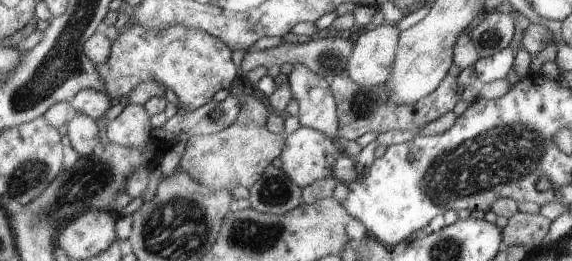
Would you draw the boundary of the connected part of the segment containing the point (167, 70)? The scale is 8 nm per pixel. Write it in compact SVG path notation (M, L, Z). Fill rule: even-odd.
M129 23L118 39L111 42L108 61L96 67L104 78L110 99L124 100L139 83L156 81L174 91L181 105L178 113L194 112L207 104L215 93L228 90L238 75L226 42L202 30L181 25L149 30Z

